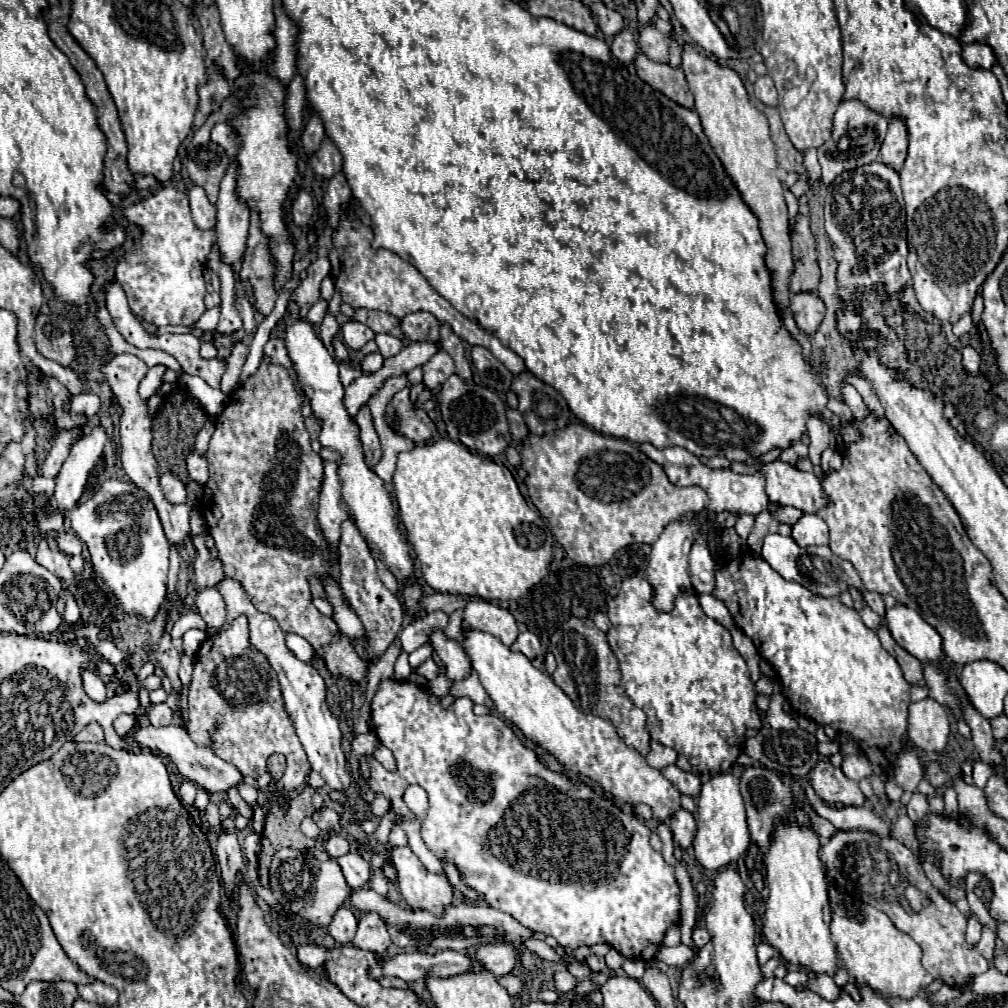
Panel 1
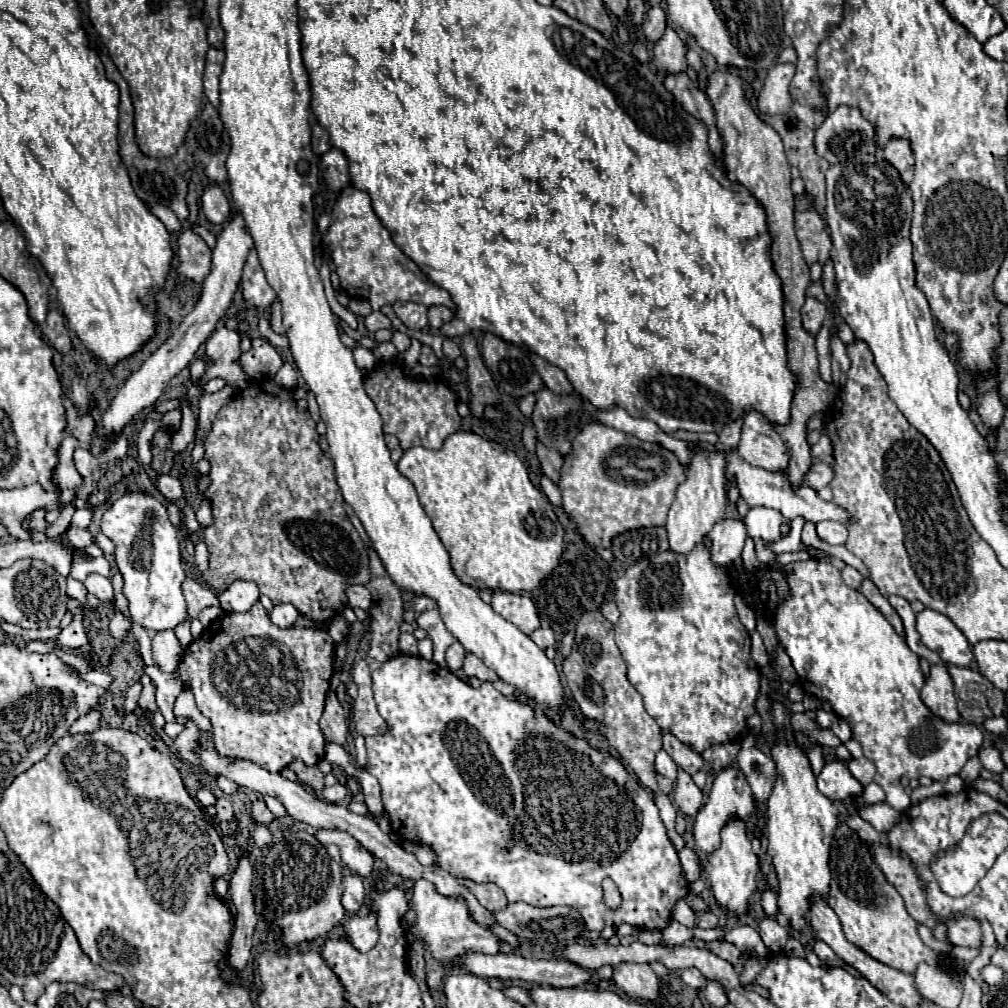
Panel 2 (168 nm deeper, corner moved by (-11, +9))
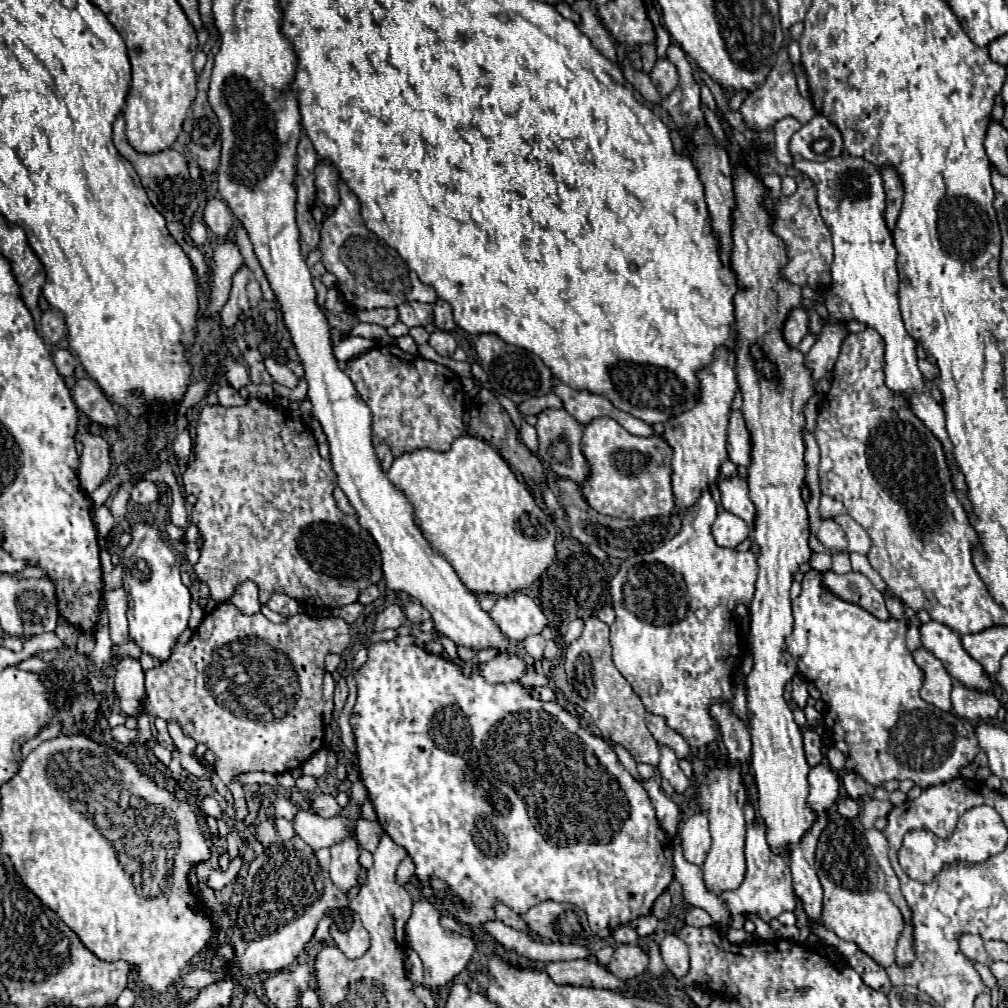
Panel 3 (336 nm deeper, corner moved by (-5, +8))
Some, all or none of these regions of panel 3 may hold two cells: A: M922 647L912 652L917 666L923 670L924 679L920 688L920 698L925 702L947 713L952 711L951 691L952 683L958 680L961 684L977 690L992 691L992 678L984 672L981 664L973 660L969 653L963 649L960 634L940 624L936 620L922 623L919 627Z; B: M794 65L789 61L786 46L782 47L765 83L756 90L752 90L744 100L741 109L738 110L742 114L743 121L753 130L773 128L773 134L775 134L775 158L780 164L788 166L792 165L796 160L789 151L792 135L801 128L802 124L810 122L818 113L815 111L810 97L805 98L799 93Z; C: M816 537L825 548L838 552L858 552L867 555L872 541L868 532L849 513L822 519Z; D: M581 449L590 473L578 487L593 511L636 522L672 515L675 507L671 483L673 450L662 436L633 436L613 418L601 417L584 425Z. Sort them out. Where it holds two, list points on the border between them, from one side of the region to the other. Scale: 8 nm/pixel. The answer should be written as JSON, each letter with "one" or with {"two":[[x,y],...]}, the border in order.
{"A":{"two":[[922,647],[930,651],[954,679]]},"B":{"two":[[801,124],[791,115],[787,115],[782,117],[772,127]]},"C":{"two":[[828,519],[832,519],[845,534],[848,550]]},"D":"one"}

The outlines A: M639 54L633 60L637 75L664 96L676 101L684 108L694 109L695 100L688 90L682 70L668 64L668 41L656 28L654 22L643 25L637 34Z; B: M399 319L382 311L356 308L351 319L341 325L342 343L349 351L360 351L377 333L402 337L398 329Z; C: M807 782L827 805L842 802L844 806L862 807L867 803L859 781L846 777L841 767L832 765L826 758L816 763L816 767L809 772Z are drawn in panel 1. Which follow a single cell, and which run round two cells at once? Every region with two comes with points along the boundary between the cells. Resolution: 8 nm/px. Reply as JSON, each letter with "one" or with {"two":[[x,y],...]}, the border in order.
{"A":{"two":[[639,51],[643,51],[651,59],[667,63]]},"B":{"two":[[350,319],[364,323],[376,333]]},"C":"one"}

